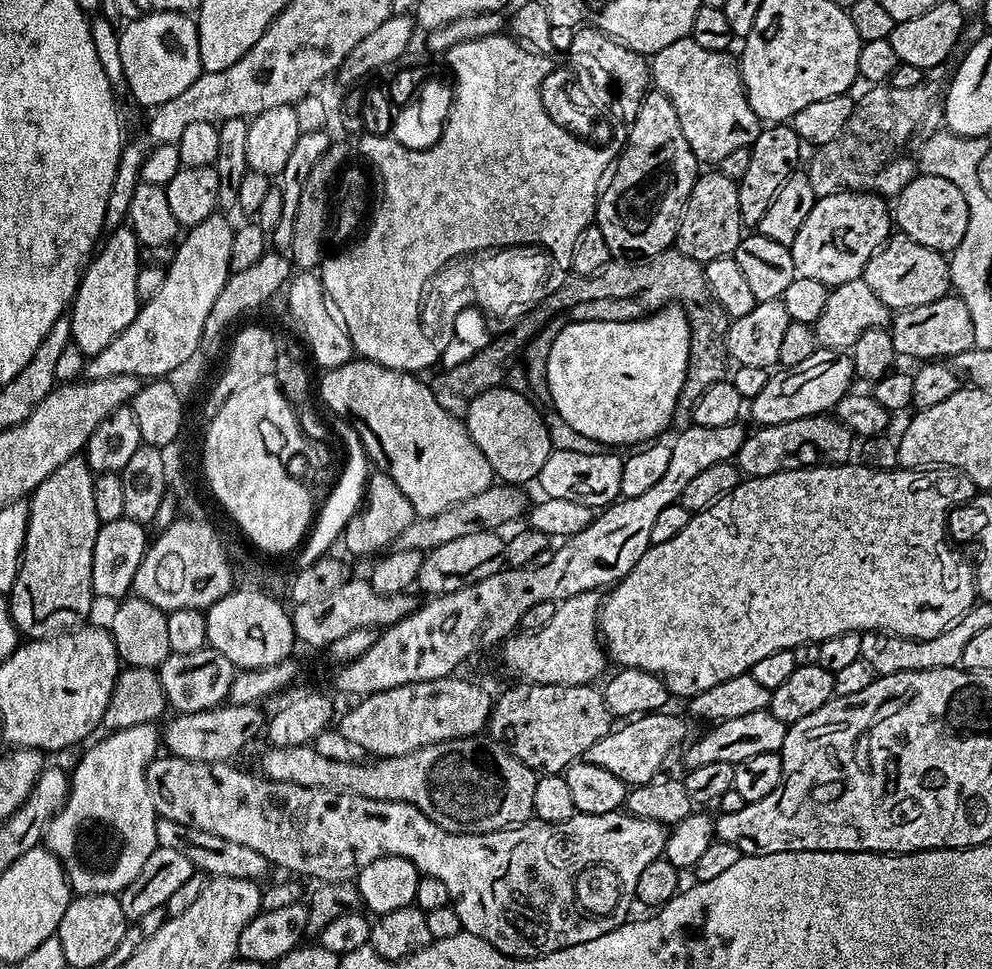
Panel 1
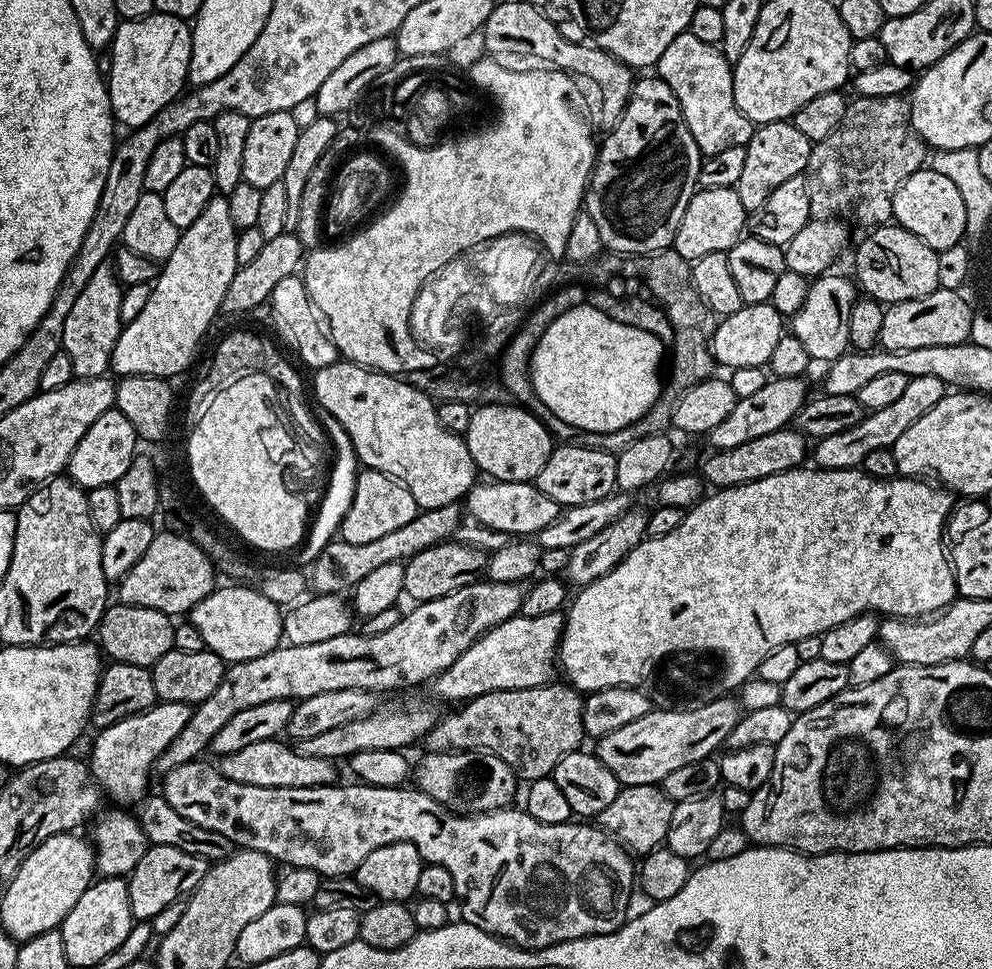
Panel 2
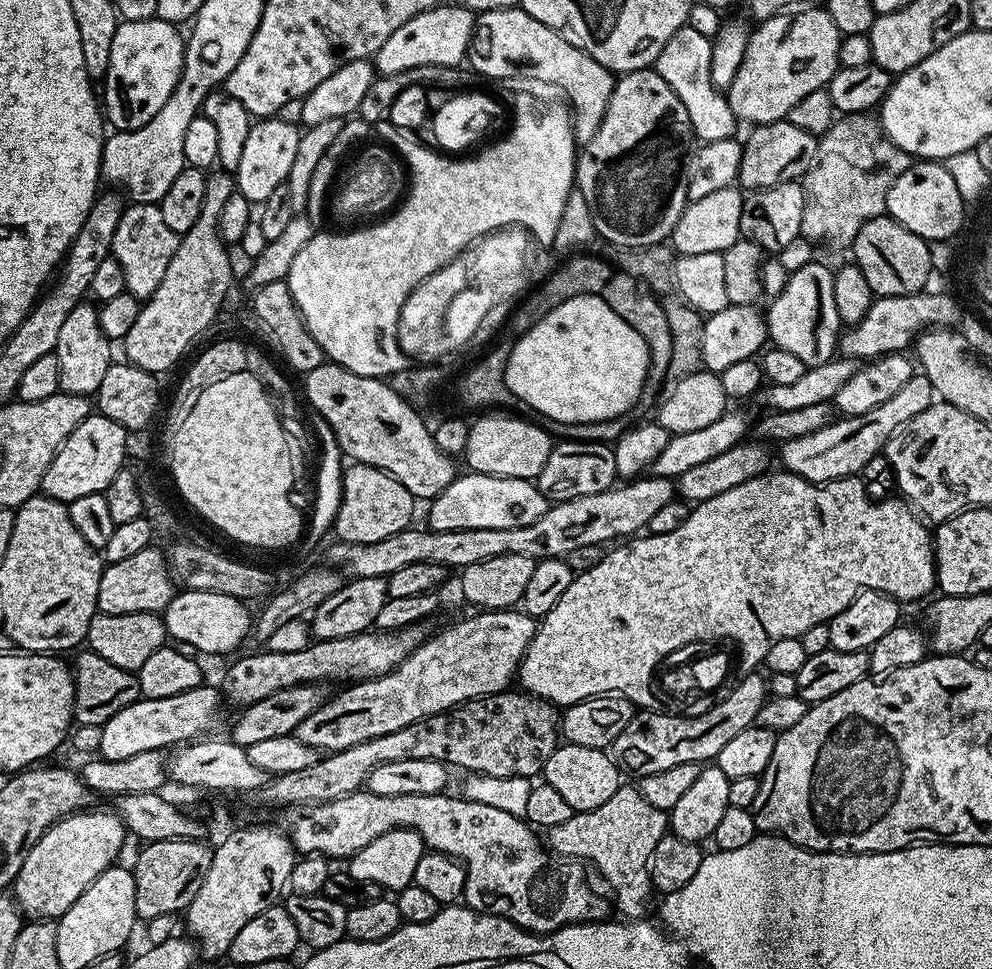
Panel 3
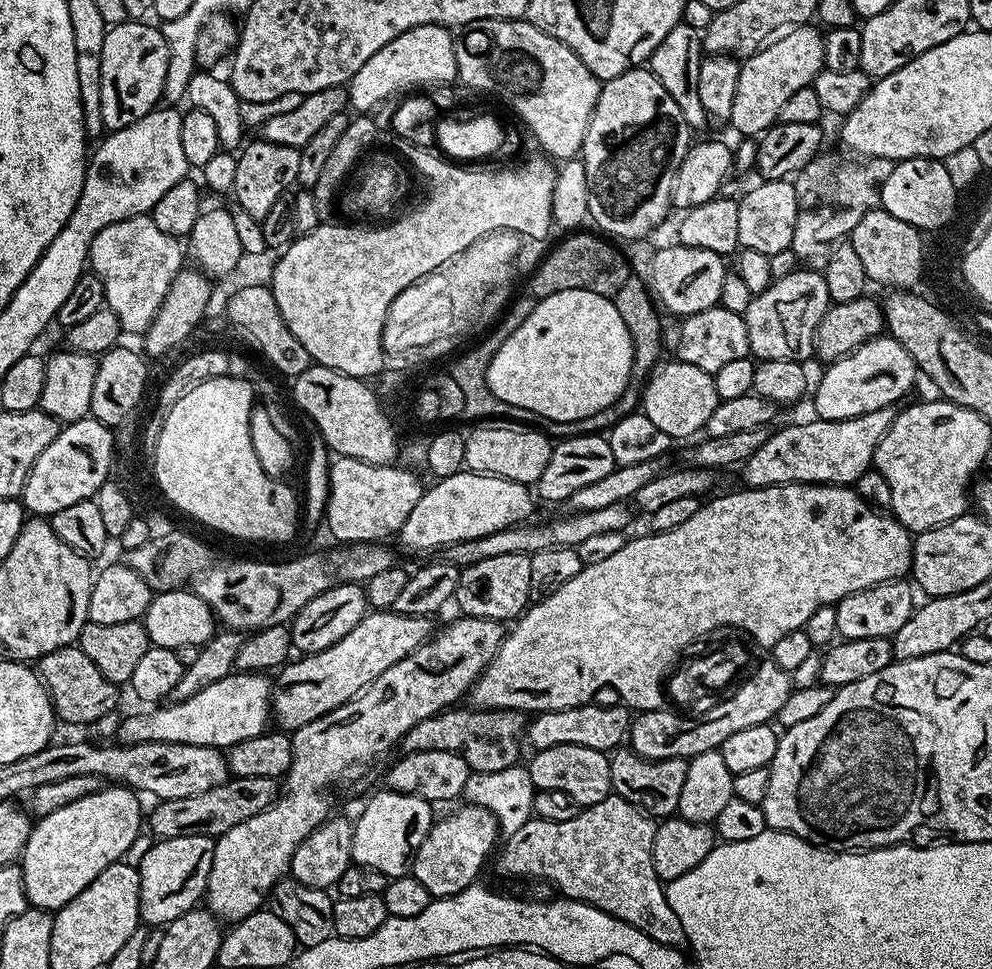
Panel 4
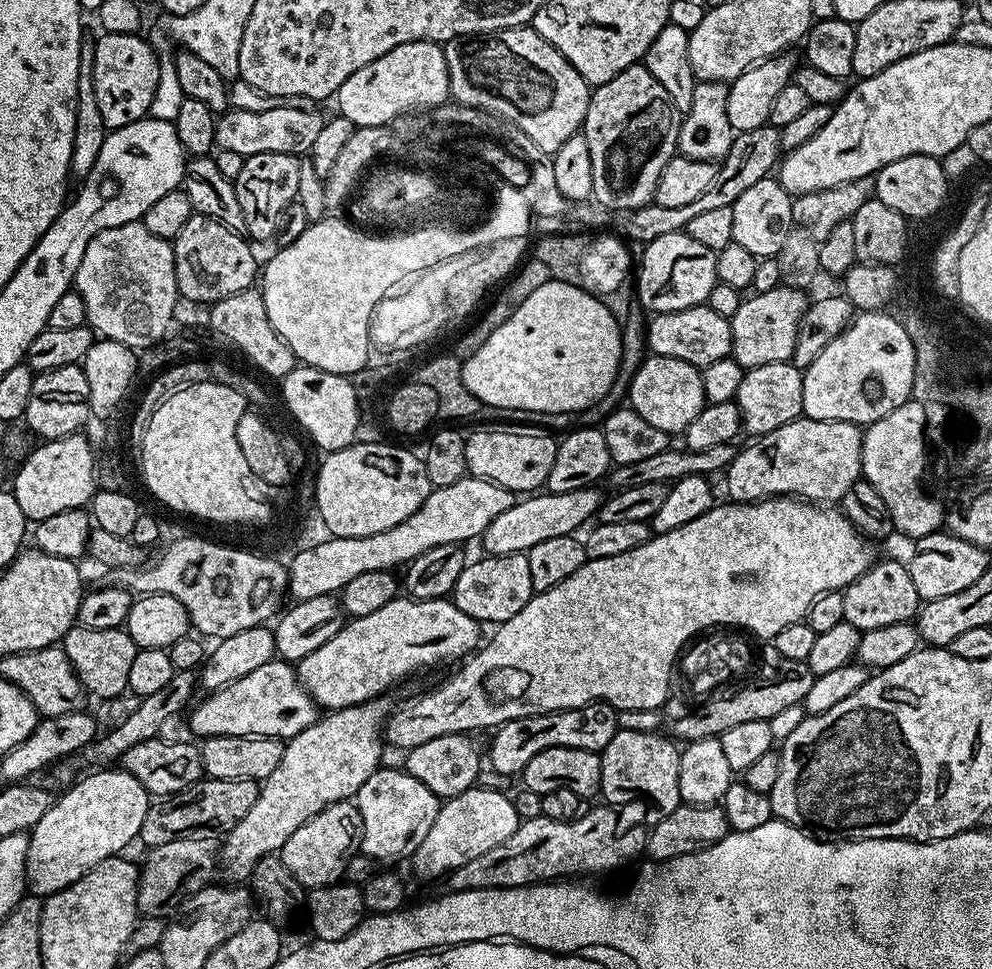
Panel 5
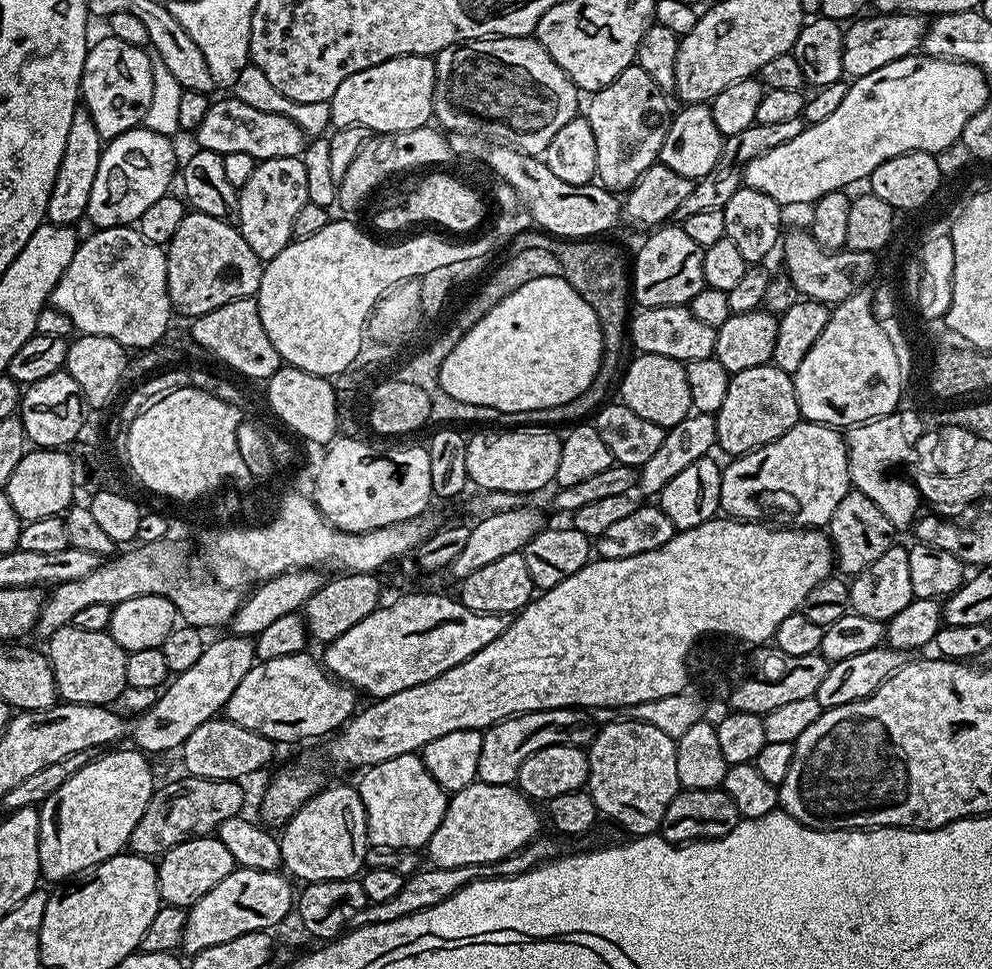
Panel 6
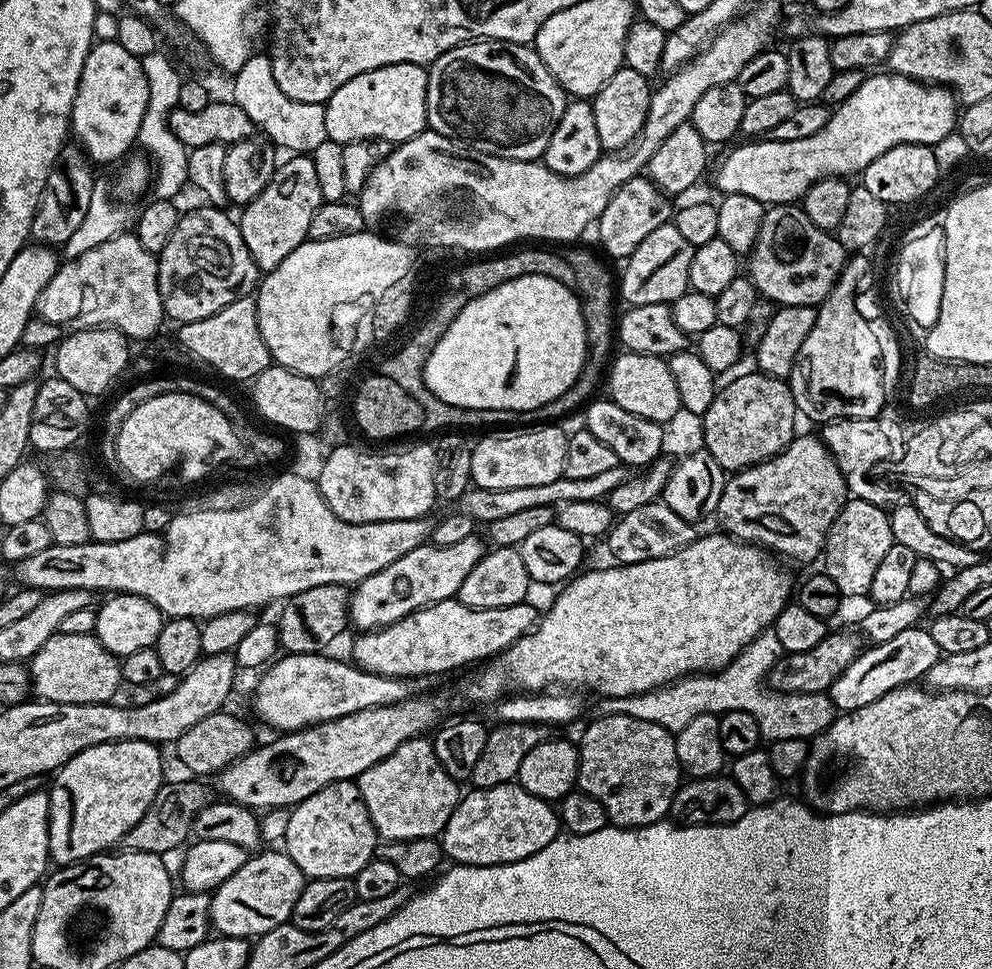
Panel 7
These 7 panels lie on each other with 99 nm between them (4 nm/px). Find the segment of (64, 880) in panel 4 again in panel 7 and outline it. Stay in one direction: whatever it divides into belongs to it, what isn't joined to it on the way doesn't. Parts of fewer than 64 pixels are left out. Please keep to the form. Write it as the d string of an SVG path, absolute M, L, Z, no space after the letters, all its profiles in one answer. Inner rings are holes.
M141 740L106 742L74 754L56 769L48 792L48 854L53 865L77 864L123 841L165 783L160 752L157 745Z

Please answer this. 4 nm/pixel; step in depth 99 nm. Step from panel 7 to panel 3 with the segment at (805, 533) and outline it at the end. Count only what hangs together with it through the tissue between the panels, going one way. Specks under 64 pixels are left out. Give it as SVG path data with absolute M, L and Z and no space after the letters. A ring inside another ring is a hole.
M914 374L892 397L886 398L882 406L874 406L874 410L866 410L866 414L838 418L822 430L802 434L800 438L787 440L779 445L780 460L784 463L781 464L783 471L792 472L815 484L841 480L847 476L859 477L866 462L883 453L890 437L899 432L906 422L918 418L918 414L922 414L922 410L929 408L936 399L936 391L934 386L930 386L930 378Z

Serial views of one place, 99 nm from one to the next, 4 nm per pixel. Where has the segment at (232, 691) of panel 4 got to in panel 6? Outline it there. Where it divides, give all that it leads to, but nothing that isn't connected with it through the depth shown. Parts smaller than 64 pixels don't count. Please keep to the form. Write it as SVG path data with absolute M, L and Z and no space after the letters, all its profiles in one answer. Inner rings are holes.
M307 651L280 658L261 660L238 682L230 694L223 715L254 734L262 734L277 745L292 744L295 740L308 740L311 736L328 738L344 727L357 711L356 689L340 683L328 674L319 659L308 656Z

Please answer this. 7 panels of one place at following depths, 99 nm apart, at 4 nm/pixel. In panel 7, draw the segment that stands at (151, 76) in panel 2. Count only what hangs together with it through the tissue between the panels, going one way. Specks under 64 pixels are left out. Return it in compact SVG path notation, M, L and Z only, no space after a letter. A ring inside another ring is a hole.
M108 38L93 43L91 50L86 54L86 62L82 66L82 74L78 82L78 90L72 107L72 122L70 132L83 148L89 161L97 165L108 164L111 160L120 162L129 155L128 152L137 143L136 135L142 126L142 114L146 114L148 105L148 87L146 74L140 65L140 57L130 54L115 38Z

